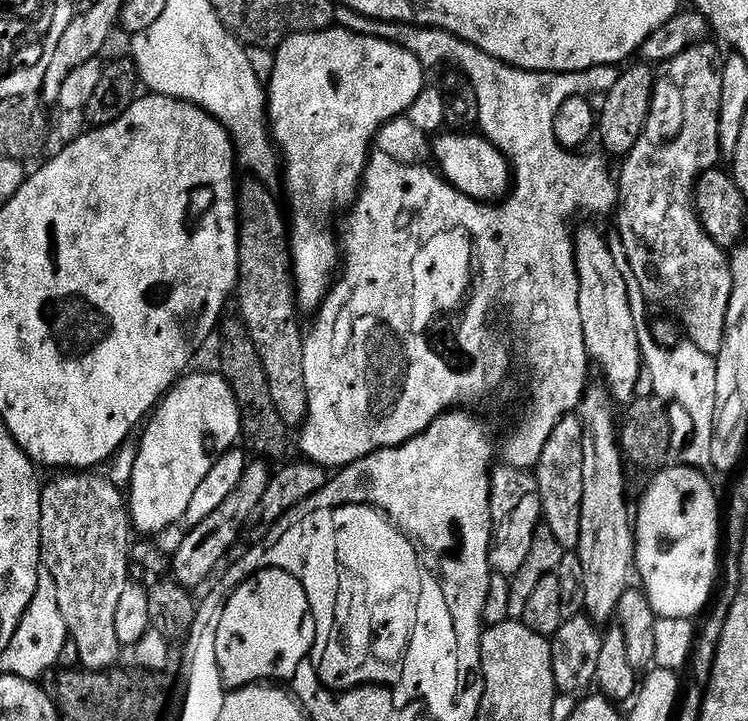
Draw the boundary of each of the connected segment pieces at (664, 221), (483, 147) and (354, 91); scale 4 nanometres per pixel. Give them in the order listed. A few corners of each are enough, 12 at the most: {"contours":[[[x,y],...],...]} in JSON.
{"contours":[[[722,55],[663,65],[618,184],[622,256],[712,357],[732,266],[692,189],[722,160]],[[439,133],[432,156],[445,180],[496,204],[511,164],[483,135]],[[333,26],[275,49],[270,135],[296,303],[342,264],[332,215],[426,87],[402,46]]]}

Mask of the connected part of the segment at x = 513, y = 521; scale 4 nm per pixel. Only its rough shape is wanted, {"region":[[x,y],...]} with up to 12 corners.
{"region":[[493,467],[493,573],[522,570],[542,524],[535,475]]}

